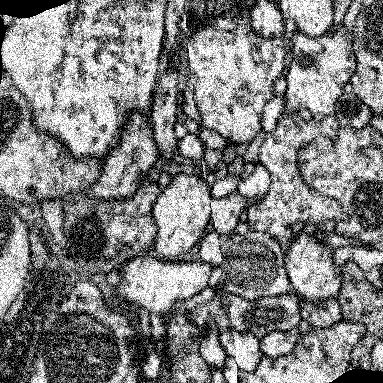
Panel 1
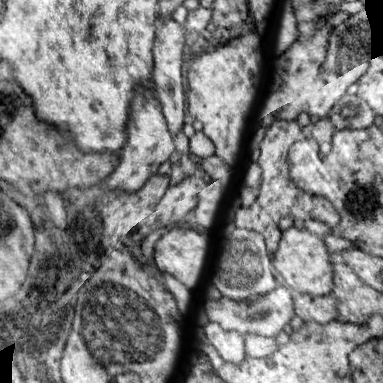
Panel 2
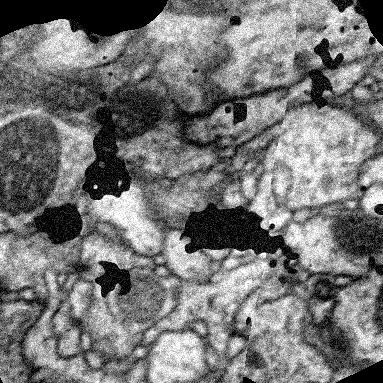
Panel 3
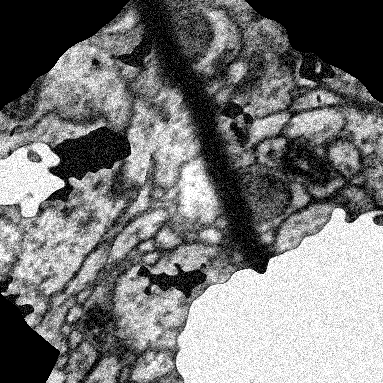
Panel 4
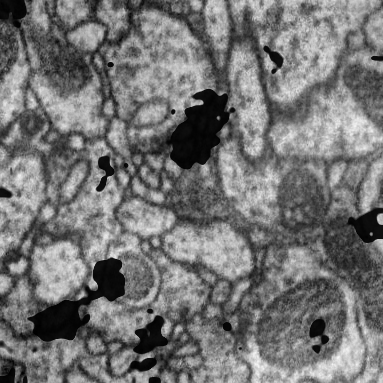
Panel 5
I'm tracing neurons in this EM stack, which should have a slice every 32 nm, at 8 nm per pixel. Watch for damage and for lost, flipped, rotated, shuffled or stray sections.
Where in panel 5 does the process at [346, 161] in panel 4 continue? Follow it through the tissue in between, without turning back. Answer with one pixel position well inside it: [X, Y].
[119, 363]

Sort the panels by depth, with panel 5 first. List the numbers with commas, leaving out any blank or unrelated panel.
5, 3, 2, 1, 4

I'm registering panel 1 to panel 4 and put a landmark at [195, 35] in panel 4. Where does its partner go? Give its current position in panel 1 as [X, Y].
[97, 371]

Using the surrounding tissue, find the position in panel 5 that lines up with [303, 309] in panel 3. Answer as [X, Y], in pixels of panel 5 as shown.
[23, 150]

